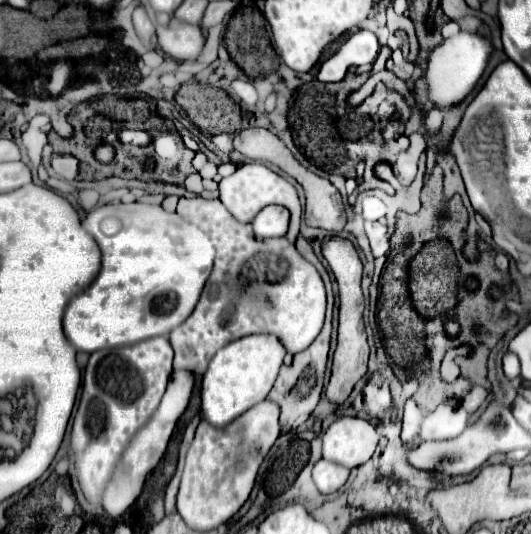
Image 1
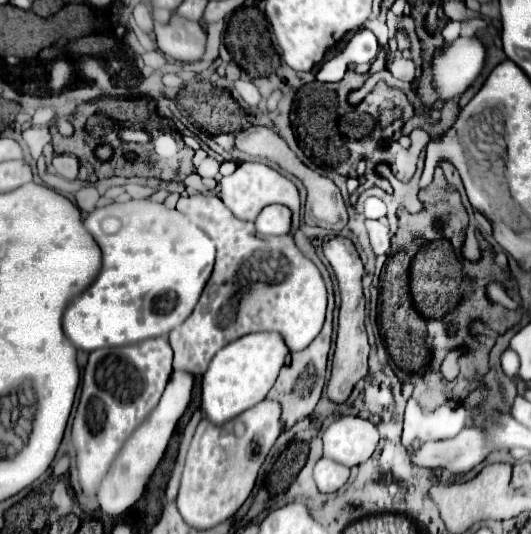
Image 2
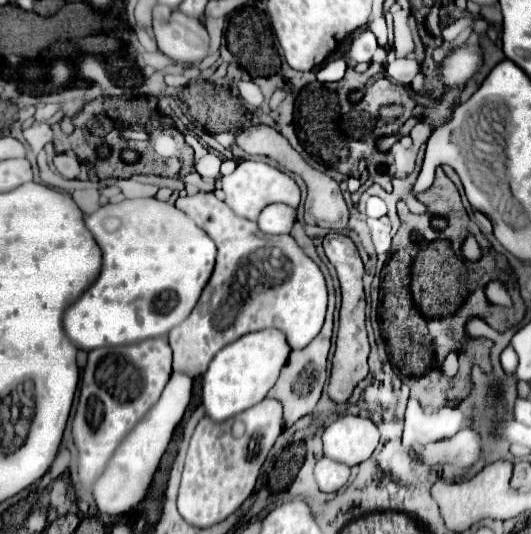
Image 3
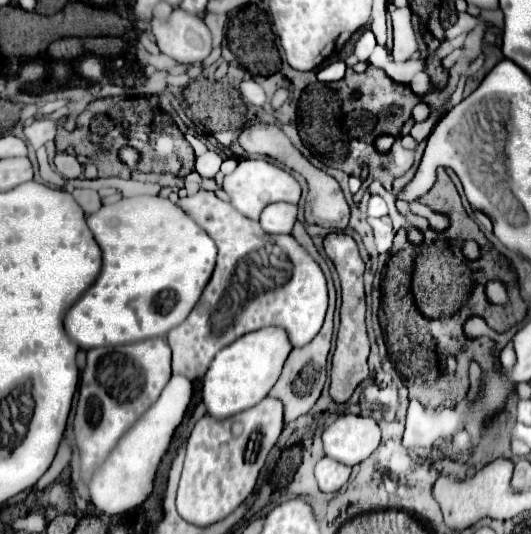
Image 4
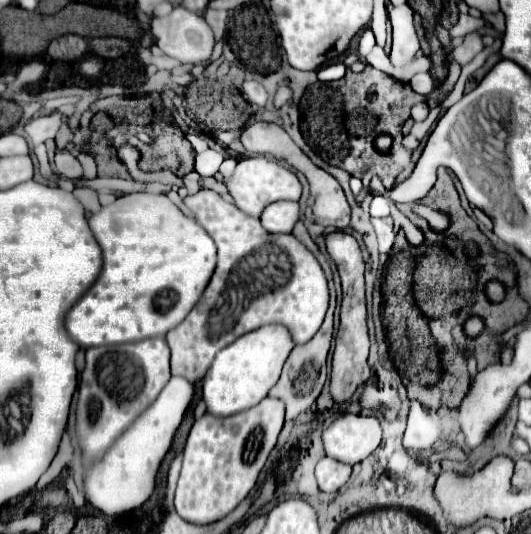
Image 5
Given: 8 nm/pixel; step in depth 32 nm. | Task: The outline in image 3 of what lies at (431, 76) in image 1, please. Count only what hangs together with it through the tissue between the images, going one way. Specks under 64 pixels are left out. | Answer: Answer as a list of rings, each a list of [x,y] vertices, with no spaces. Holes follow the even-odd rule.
[[[462,44],[460,48],[456,48],[450,54],[448,64],[440,62],[440,74],[442,74],[446,90],[452,88],[452,86],[466,84],[474,76],[480,60],[482,60],[482,50],[480,48]]]

